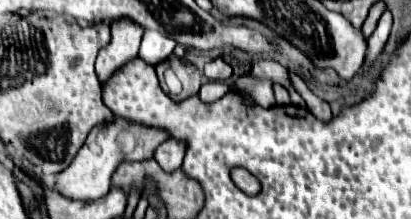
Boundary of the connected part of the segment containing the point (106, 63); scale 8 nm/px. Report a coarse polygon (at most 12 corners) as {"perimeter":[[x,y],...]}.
{"perimeter":[[131,18],[111,24],[111,40],[95,64],[105,82],[125,62],[137,58],[143,26]]}

